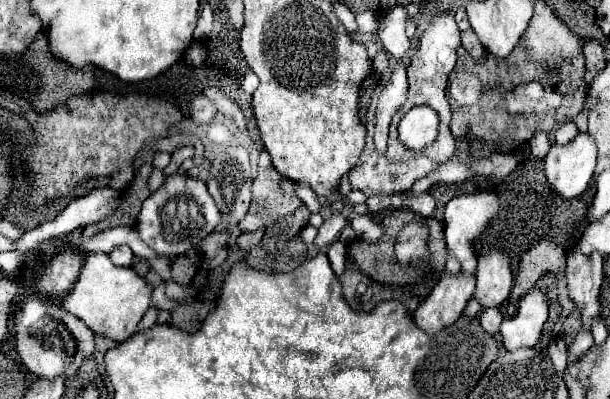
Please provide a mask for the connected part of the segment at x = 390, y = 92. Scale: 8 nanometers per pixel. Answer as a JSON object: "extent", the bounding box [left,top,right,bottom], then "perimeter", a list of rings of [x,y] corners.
{"extent":[374,64,408,154],"perimeter":[[[396,64],[390,82],[386,84],[384,92],[380,94],[378,108],[376,108],[376,130],[374,130],[374,144],[376,152],[382,154],[386,150],[386,140],[388,140],[388,126],[394,116],[394,112],[404,104],[408,94],[408,76],[406,76],[406,66]]]}

